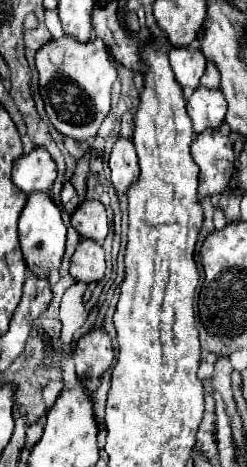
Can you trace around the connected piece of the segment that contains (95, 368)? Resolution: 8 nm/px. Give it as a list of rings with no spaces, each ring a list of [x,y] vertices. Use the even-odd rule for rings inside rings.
[[[104,328],[90,330],[78,340],[72,358],[78,378],[100,378],[114,360],[112,340],[104,332]]]

